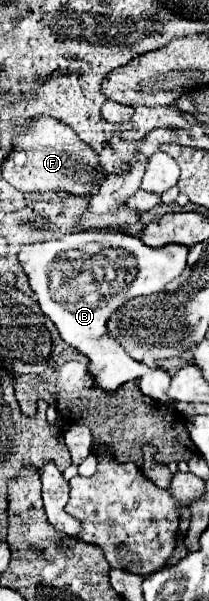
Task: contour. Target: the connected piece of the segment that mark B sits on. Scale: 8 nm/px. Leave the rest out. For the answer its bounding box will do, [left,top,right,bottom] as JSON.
[17,229,189,405]

